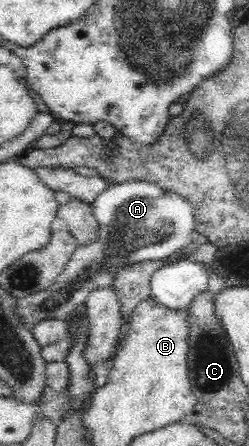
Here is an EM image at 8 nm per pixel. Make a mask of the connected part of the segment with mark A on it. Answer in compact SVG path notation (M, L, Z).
M139 180L109 184L107 189L102 191L92 202L92 213L100 223L99 240L86 246L78 245L68 259L64 270L50 288L18 299L17 311L21 313L25 331L28 332L26 328L32 329L36 323L46 319L55 318L65 321L75 307L86 303L86 297L95 289L112 287L113 273L117 269L122 269L123 265L133 265L133 263L141 263L141 261L155 261L169 257L191 240L191 233L194 230L194 210L191 203L188 203L178 193Z

